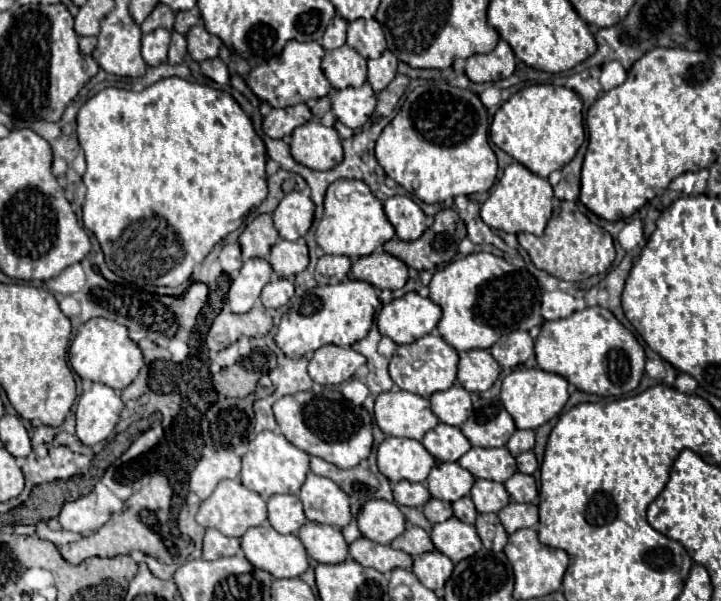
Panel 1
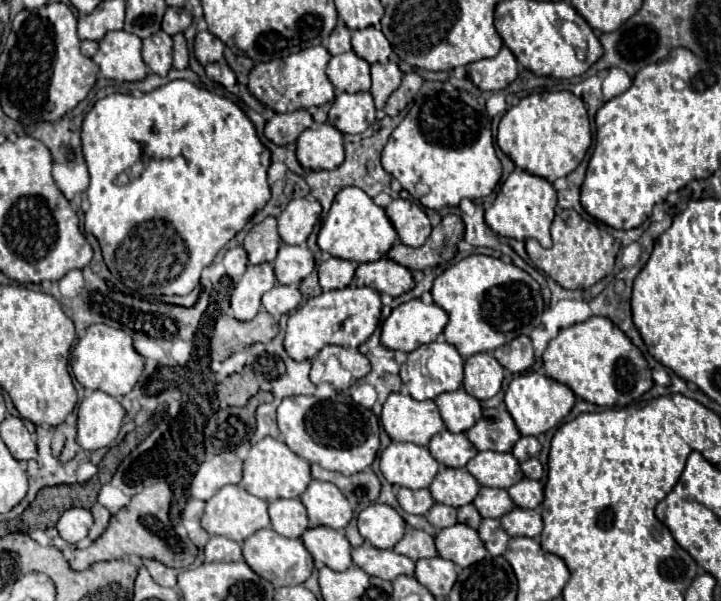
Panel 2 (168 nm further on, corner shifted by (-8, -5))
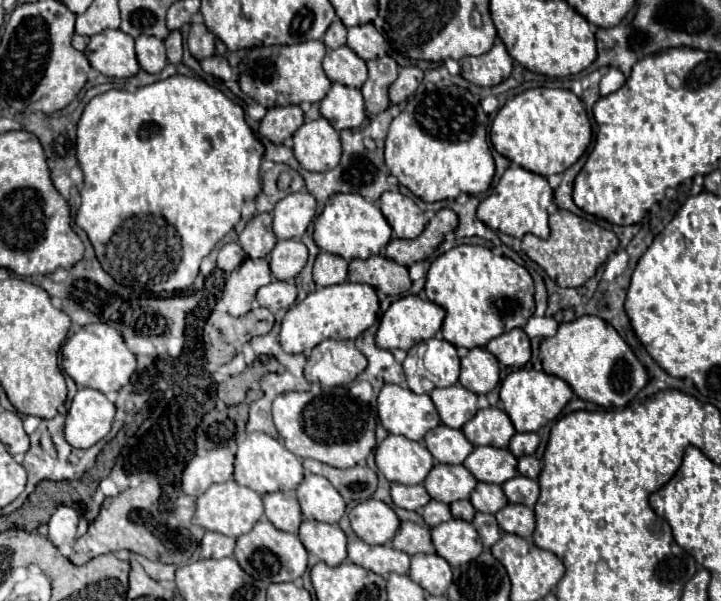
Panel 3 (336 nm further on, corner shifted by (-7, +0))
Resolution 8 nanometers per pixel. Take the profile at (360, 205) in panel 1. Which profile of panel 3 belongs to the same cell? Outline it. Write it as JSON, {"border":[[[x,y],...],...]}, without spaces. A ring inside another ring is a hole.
{"border":[[[338,193],[332,195],[324,207],[324,211],[314,221],[314,241],[320,249],[340,255],[346,261],[352,259],[368,259],[378,255],[392,237],[392,229],[382,215],[380,207],[372,201],[366,201],[362,195],[354,193]]]}

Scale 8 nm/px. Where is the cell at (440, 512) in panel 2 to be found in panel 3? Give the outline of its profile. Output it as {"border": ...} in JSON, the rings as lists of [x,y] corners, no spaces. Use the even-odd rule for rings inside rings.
{"border":[[[430,499],[422,507],[422,517],[424,517],[424,521],[426,521],[428,527],[434,527],[438,523],[444,523],[444,521],[450,521],[452,519],[450,507],[446,503],[440,503],[440,501],[434,501],[434,499]]]}

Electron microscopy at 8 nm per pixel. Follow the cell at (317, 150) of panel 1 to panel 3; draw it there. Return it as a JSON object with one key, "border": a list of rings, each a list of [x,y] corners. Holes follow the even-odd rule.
{"border":[[[324,119],[308,121],[294,133],[294,155],[306,171],[328,171],[342,155],[338,131]]]}

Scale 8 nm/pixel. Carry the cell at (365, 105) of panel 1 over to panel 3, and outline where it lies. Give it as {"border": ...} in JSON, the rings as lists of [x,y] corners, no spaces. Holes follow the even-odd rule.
{"border":[[[332,83],[326,97],[320,101],[320,113],[330,121],[336,131],[360,127],[366,119],[360,89],[346,87],[342,83]]]}

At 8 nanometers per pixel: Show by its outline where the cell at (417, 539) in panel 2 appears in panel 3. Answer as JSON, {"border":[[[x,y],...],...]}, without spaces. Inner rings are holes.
{"border":[[[408,521],[402,523],[392,539],[392,547],[408,555],[434,553],[434,545],[430,539],[430,527],[422,527],[422,525],[408,523]]]}

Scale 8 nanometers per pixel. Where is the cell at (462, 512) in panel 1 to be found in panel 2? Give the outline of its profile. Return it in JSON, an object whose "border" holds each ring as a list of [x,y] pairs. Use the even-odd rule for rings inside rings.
{"border":[[[473,504],[461,506],[461,508],[457,510],[457,514],[459,514],[459,522],[463,522],[463,524],[475,528],[475,530],[479,528],[479,524],[481,524],[481,514],[477,512],[477,508],[475,508]]]}

